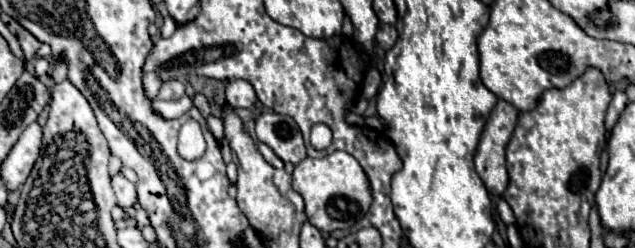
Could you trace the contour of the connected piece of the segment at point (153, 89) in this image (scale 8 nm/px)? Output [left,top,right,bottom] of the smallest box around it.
[145,72,161,100]

